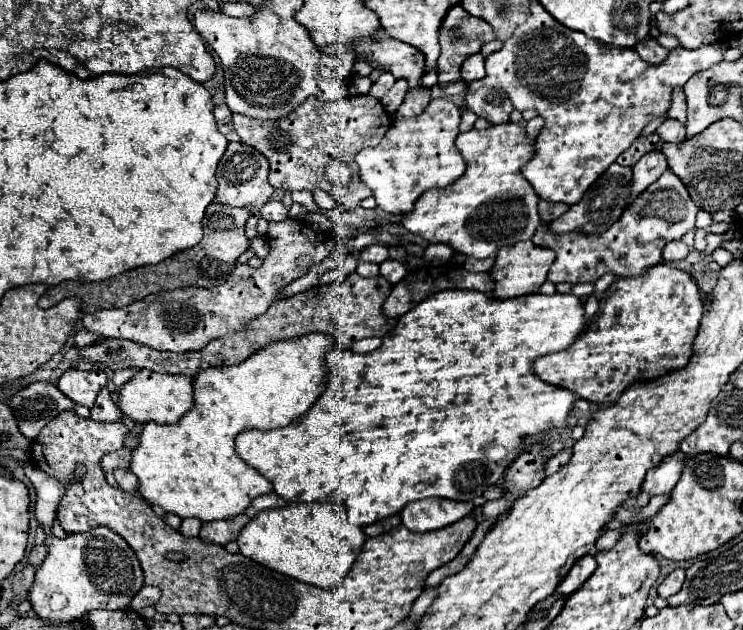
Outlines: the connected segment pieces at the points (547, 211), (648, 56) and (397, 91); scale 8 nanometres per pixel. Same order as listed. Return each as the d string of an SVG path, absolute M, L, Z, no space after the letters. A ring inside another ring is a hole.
M544 200L538 202L538 212L540 212L542 222L552 222L560 214L564 214L566 210L568 210L566 204L552 204L552 202L544 202Z
M644 38L644 40L636 42L634 50L636 50L636 52L640 54L640 58L646 60L648 64L660 64L660 62L666 58L666 54L668 54L668 50L662 48L654 38Z
M400 78L400 80L396 80L396 84L392 86L392 90L382 98L384 108L386 108L390 114L394 114L394 112L398 110L398 106L402 104L402 100L404 100L404 96L406 96L406 90L408 90L408 82Z

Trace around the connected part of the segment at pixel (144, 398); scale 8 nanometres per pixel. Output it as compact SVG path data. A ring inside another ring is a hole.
M138 370L126 384L120 386L118 390L118 408L122 410L124 416L132 418L138 424L148 424L148 422L156 422L156 424L176 424L184 412L188 412L192 408L194 402L194 394L192 394L192 378L188 376L174 376L174 374L158 374L158 372L150 372L150 370Z

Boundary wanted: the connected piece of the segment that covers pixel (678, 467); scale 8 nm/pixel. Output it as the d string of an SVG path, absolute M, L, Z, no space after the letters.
M682 452L672 454L670 458L666 458L666 462L662 462L662 466L648 470L648 474L640 486L642 488L640 492L646 492L650 496L670 492L676 486L678 478L682 474L682 468L684 468L684 454Z

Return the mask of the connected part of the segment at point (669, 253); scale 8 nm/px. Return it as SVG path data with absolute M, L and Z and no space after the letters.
M674 240L674 242L670 242L670 244L664 248L662 258L664 258L666 262L682 262L682 260L688 256L688 252L690 252L690 248L688 248L682 240Z

